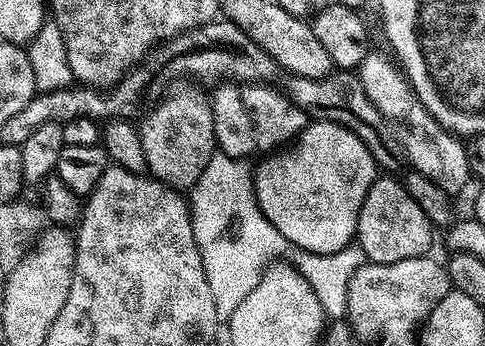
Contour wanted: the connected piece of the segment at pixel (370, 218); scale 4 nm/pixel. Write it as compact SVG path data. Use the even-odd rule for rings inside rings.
M375 177L358 213L356 244L361 248L362 257L367 263L396 264L396 260L425 258L431 253L434 234L436 230L430 225L428 216L424 216L420 204L412 200L405 185L397 177Z

